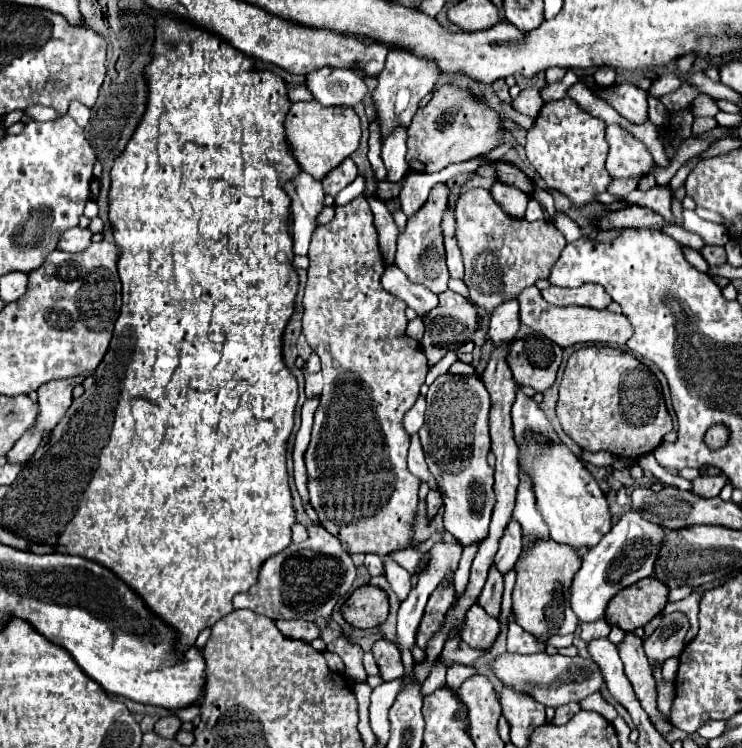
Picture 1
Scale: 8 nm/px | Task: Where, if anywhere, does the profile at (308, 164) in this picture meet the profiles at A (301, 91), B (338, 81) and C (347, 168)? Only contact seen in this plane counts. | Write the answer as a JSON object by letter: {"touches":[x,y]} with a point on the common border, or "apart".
{"A":{"touches":[302,101]},"B":{"touches":[332,105]},"C":{"touches":[333,168]}}

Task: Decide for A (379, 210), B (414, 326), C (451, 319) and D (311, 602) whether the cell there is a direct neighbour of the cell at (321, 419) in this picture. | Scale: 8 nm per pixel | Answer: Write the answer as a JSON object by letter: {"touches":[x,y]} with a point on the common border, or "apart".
{"A":{"touches":[376,231]},"B":{"touches":[408,335]},"C":{"touches":[424,354]},"D":{"touches":[337,538]}}

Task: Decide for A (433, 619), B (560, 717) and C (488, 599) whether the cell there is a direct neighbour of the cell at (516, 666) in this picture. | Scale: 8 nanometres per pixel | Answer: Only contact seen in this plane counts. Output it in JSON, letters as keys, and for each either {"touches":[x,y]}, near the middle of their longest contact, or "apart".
{"A":"apart","B":{"touches":[567,703]},"C":"apart"}

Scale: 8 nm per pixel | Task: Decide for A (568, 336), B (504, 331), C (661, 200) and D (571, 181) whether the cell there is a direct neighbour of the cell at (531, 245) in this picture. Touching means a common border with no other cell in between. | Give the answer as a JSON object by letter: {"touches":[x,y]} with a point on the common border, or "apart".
{"A":{"touches":[524,289]},"B":{"touches":[502,303]},"C":"apart","D":"apart"}

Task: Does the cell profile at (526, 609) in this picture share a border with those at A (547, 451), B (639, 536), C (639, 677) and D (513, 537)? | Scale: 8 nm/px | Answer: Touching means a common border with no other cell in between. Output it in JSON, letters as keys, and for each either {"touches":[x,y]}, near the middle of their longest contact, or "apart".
{"A":{"touches":[563,544]},"B":{"touches":[569,590]},"C":"apart","D":{"touches":[518,559]}}

